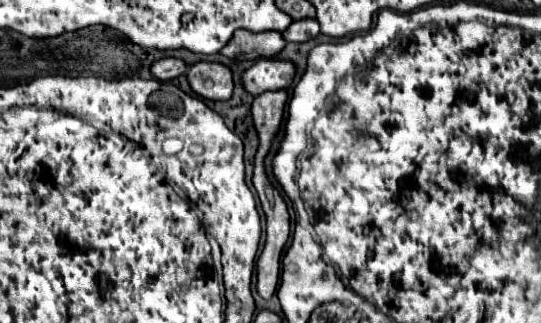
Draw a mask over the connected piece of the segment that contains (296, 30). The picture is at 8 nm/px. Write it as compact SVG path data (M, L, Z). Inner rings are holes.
M313 18L291 22L291 26L281 34L287 42L305 42L319 34L319 22Z

